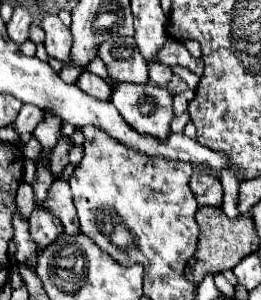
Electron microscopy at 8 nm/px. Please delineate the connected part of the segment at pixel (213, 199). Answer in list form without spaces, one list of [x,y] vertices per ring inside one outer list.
[[[194,173],[190,177],[190,191],[194,193],[196,201],[200,207],[212,205],[212,207],[222,207],[222,183],[216,175],[208,173]]]

